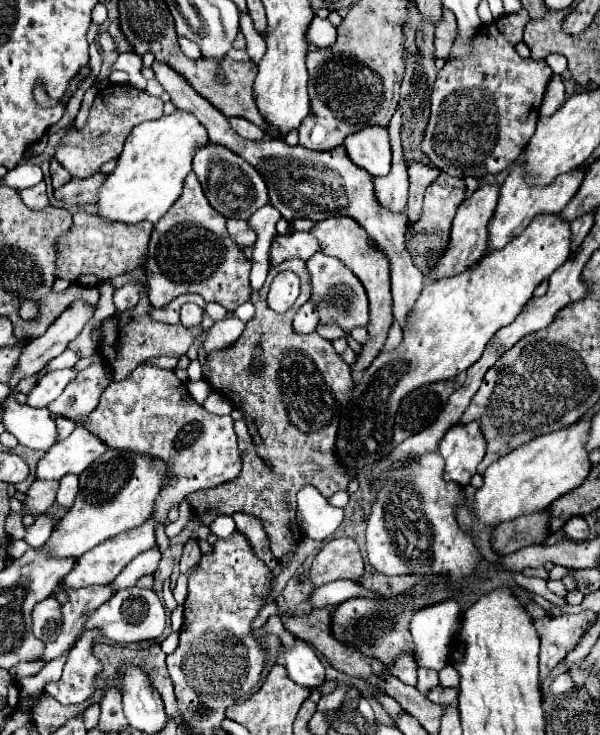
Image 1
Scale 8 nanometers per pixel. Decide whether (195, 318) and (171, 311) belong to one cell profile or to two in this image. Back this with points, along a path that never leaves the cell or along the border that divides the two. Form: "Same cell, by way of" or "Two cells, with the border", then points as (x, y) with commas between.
Two cells, with the border (181, 323), (181, 314), (179, 312), (181, 312), (183, 304), (192, 302), (197, 304), (199, 308), (204, 309)

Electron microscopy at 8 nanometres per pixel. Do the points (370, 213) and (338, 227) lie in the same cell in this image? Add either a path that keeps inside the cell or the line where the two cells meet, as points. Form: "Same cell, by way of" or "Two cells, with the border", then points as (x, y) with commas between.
Two cells, with the border (317, 223), (332, 217), (355, 219), (355, 222), (358, 222), (359, 226), (362, 226), (367, 231), (372, 241), (382, 249), (389, 261), (389, 265)

